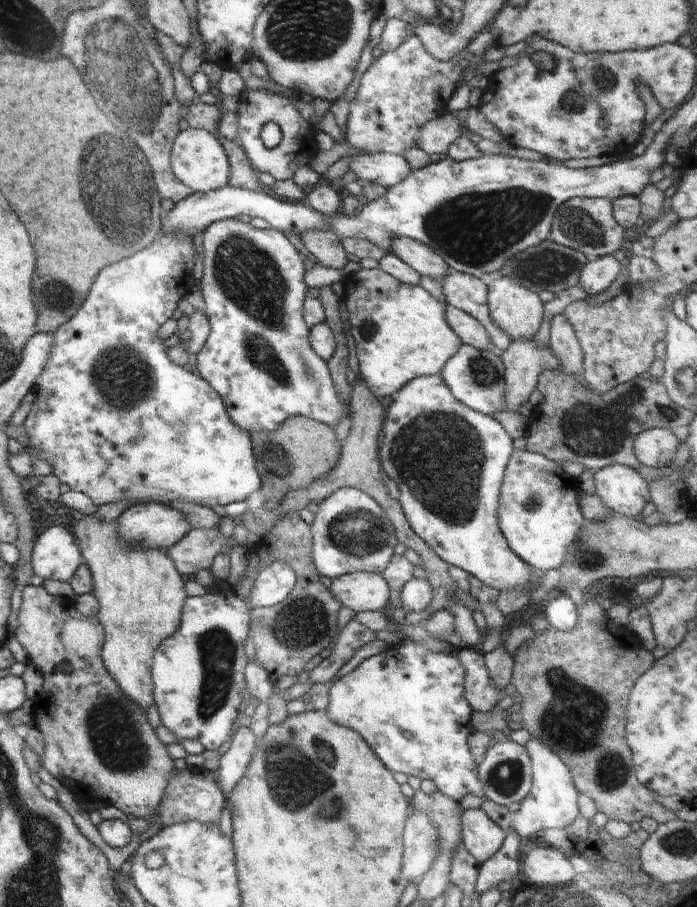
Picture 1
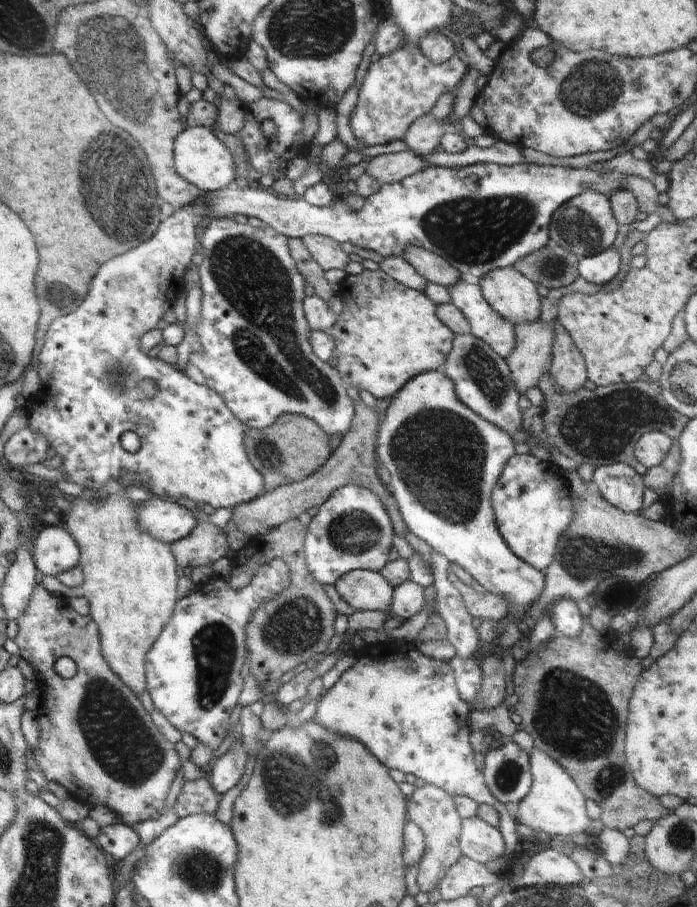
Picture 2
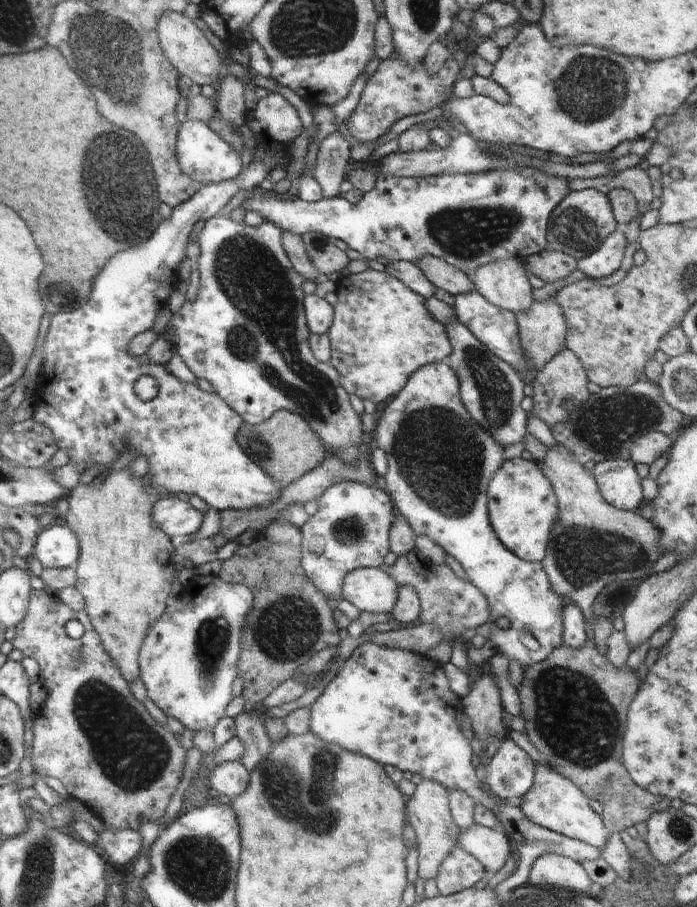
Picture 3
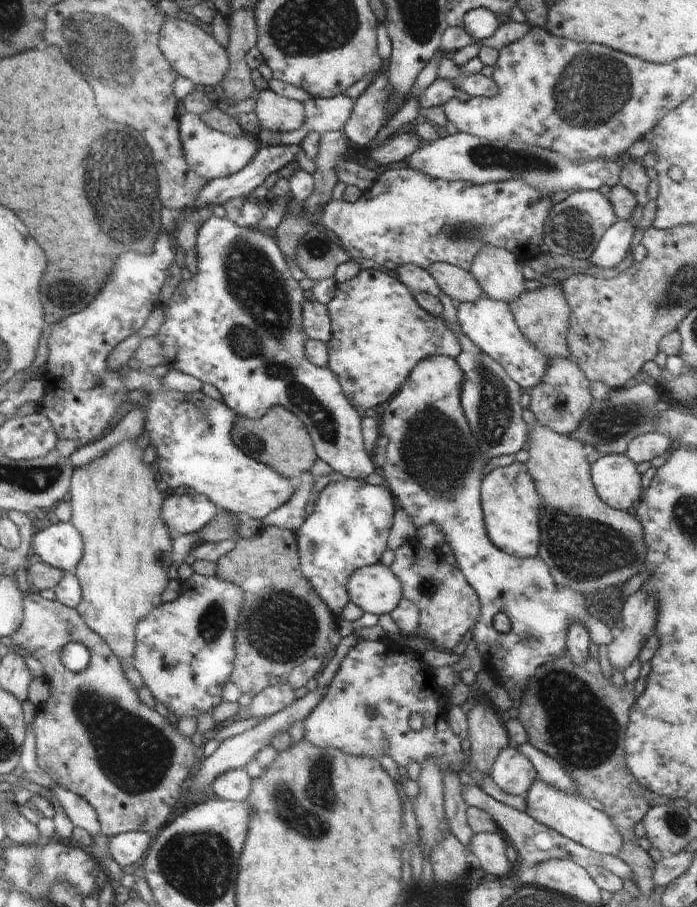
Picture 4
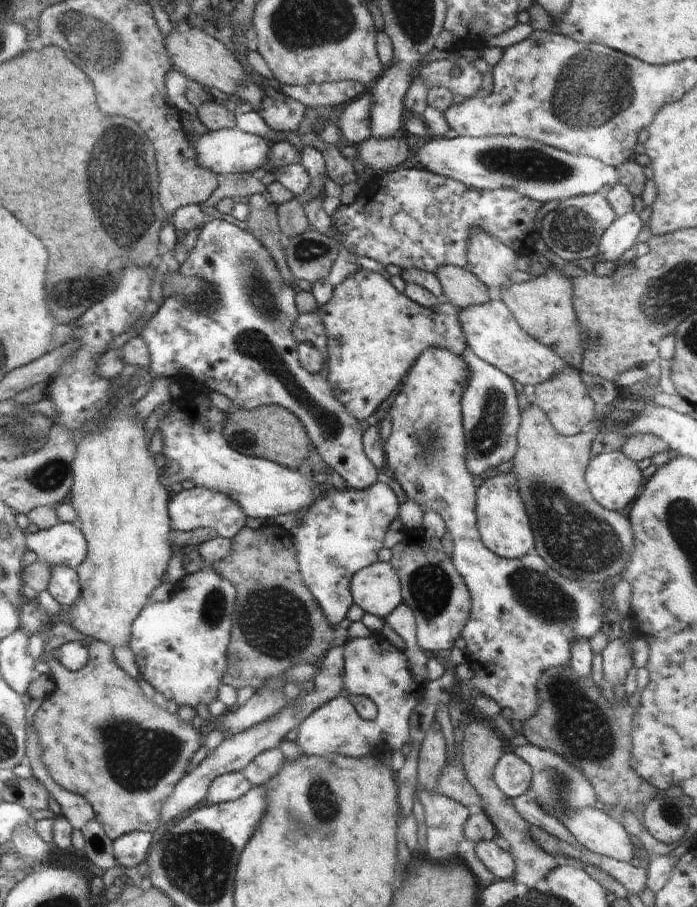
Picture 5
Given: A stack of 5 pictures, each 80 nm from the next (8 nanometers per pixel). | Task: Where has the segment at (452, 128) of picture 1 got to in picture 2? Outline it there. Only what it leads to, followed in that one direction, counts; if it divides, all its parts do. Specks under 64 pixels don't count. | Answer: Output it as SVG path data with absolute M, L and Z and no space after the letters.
M432 113L426 114L412 122L408 126L406 134L404 134L404 143L418 155L430 155L433 152L440 151L440 136L447 129L451 129L450 125L438 122Z

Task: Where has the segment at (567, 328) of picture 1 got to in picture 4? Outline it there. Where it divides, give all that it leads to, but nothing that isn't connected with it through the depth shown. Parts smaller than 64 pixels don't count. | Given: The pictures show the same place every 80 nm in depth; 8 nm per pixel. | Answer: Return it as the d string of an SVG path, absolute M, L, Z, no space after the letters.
M554 357L547 362L542 380L529 389L531 403L529 410L538 424L559 435L569 435L582 420L594 398L588 387L589 380L573 357Z

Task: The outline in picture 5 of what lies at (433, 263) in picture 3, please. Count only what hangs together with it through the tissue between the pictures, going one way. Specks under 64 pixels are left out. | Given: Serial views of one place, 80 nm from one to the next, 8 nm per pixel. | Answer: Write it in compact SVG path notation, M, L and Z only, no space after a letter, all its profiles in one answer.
M442 265L435 270L435 275L443 288L443 295L454 307L464 310L488 302L487 286L468 268Z

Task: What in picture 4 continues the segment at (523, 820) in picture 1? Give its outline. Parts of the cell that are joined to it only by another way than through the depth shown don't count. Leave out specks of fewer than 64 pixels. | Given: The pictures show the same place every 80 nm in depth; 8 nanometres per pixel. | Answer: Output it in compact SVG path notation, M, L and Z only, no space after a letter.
M540 777L536 778L528 789L525 800L527 813L535 821L554 829L562 836L572 839L574 842L580 843L590 850L616 857L623 845L620 834L618 834L616 827L603 810L595 809L583 797L565 793L555 786L548 784Z

